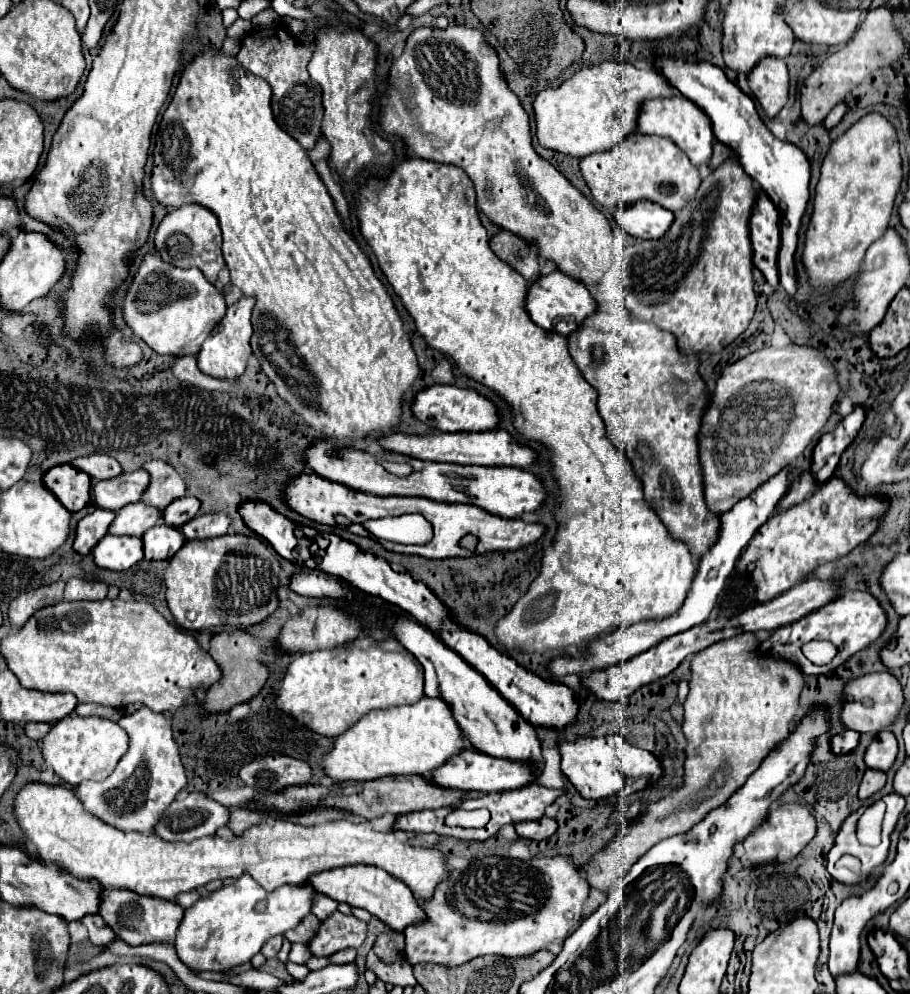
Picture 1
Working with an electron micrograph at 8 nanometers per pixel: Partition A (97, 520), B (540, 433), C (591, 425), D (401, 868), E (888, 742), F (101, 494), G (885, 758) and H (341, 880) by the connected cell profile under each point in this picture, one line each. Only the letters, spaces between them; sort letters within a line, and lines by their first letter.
A
B C
D
E G
F
H

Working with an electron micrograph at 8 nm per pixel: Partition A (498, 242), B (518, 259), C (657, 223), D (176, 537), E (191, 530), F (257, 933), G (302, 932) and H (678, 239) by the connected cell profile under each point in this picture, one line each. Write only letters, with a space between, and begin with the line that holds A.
A B
C
D
E
F
G
H

